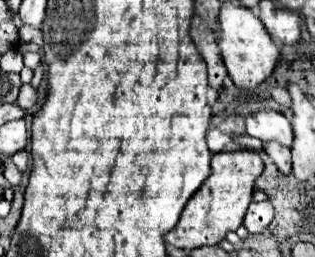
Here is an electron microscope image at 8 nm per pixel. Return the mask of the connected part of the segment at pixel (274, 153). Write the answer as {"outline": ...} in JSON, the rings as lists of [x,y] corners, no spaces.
{"outline":[[[263,143],[263,149],[283,175],[291,173],[291,151],[287,147],[283,147],[281,143]]]}

